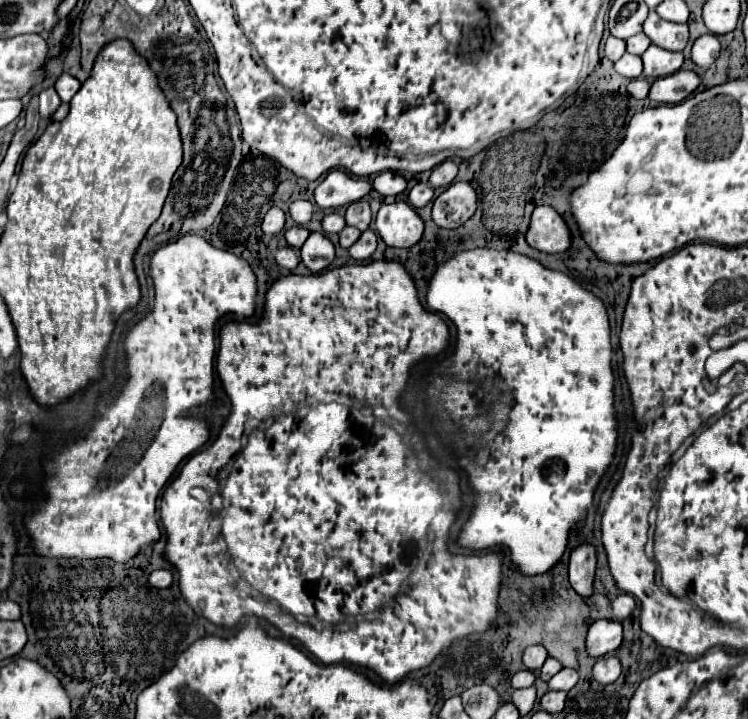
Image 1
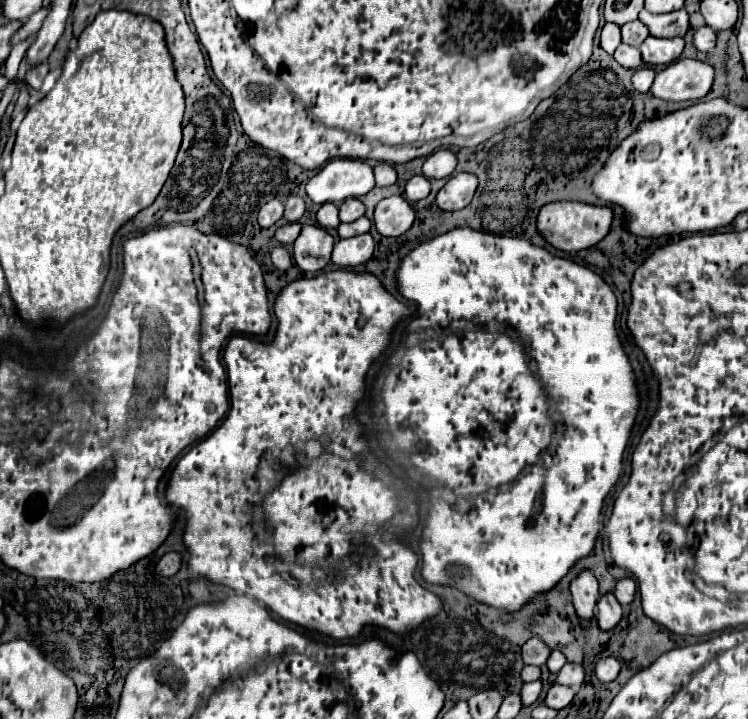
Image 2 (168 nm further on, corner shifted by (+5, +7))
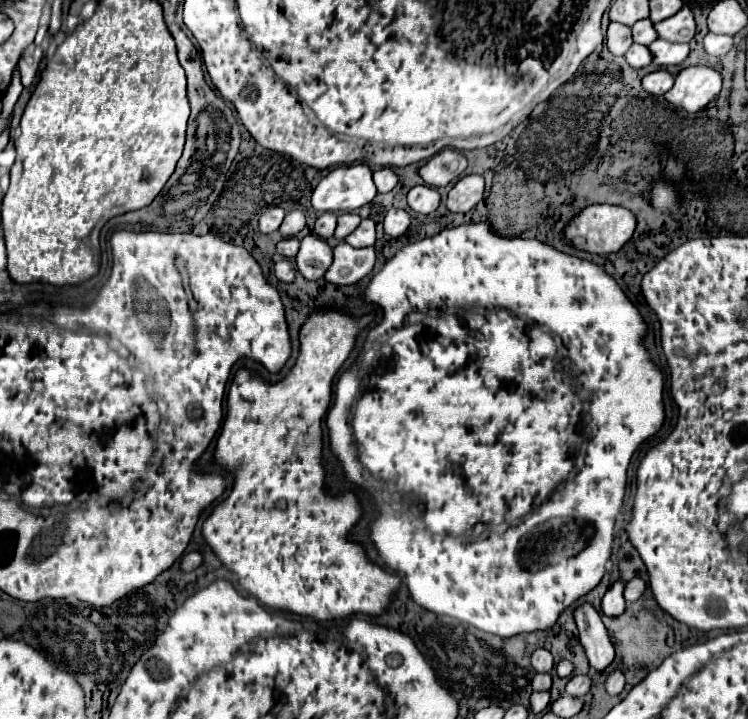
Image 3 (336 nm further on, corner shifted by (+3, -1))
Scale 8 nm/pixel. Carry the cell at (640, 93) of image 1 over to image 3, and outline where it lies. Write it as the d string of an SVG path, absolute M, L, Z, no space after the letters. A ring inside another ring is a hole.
M658 69L658 71L652 71L648 73L644 79L642 79L642 89L650 95L664 95L674 83L674 77L664 71L664 69Z

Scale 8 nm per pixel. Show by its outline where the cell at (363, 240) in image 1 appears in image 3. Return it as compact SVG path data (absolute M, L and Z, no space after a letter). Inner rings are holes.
M342 241L334 249L334 263L326 271L324 279L334 285L354 285L374 269L374 263L376 263L374 247L356 249Z

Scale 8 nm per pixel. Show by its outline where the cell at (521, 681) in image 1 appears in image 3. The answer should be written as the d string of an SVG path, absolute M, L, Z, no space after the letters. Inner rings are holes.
M536 673L536 675L532 677L532 689L534 689L534 691L548 691L550 685L552 685L550 673Z

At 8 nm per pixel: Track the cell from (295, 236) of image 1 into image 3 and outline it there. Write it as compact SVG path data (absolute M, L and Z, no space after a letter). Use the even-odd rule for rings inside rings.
M288 237L288 239L282 239L278 245L276 245L276 251L288 259L292 259L296 253L298 253L298 247L300 247L300 239L296 237Z

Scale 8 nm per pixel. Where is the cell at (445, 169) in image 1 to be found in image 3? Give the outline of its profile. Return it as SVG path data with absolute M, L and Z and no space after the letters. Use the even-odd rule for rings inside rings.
M442 149L440 153L436 153L432 159L424 163L424 167L420 169L420 175L424 183L432 187L444 187L456 181L462 175L462 171L466 169L466 165L468 161L462 153L454 149Z

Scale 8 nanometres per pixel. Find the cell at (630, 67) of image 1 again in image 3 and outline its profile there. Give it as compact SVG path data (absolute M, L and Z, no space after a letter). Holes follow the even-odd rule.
M636 43L626 51L624 59L626 59L626 63L628 63L630 67L634 67L634 69L642 69L642 67L648 67L648 65L652 63L652 55L650 55L648 47L636 45Z

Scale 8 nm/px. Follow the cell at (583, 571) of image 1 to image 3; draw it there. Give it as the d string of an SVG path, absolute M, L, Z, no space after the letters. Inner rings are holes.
M582 603L574 611L574 621L580 631L580 643L586 651L590 665L598 671L608 667L614 659L614 647L606 633L600 613L594 609L592 603Z

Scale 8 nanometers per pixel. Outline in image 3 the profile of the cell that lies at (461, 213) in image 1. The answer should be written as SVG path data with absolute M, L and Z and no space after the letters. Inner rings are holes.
M480 175L462 177L448 193L446 207L450 213L468 213L484 195L484 179Z

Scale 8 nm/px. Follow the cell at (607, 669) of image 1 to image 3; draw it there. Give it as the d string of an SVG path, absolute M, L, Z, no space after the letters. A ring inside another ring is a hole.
M614 669L606 677L606 691L608 695L618 695L624 689L624 673L620 669Z

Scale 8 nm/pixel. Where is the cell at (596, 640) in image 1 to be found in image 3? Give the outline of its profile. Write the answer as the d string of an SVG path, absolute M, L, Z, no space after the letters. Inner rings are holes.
M616 581L604 595L602 599L602 613L606 617L620 617L624 613L624 607L626 607L626 601L622 597L622 589L624 589L624 583Z

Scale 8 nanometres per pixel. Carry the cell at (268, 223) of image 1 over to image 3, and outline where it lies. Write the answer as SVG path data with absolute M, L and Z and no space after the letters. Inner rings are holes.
M278 205L267 207L264 213L260 215L259 231L262 231L262 233L276 231L280 227L280 223L282 223L285 214L285 210Z

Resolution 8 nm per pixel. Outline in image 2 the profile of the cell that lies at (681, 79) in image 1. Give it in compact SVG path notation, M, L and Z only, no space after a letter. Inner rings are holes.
M678 59L662 69L652 93L664 101L698 101L708 95L714 83L714 67L698 59Z

